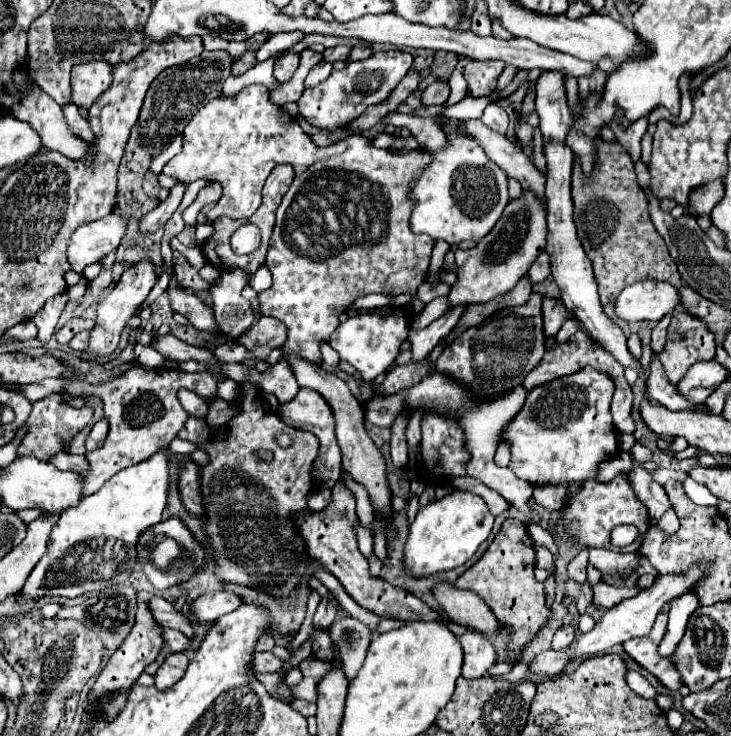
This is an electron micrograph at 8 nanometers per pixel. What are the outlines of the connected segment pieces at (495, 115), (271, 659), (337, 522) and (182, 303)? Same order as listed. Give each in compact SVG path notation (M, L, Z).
M489 103L487 109L483 111L483 117L481 117L483 125L493 129L495 133L505 133L507 127L509 127L509 115L495 103Z
M255 653L251 657L251 669L255 673L277 673L281 671L283 661L277 659L273 653Z
M337 481L333 487L333 499L331 505L321 511L321 513L313 513L307 511L299 515L297 525L301 527L301 535L307 543L309 555L313 559L317 559L319 565L323 565L329 573L333 573L341 585L345 587L345 591L365 609L377 613L379 617L391 617L391 619L401 619L401 621L431 621L437 619L439 613L433 611L431 607L427 607L419 597L415 597L413 593L399 589L399 587L391 587L389 583L385 583L379 577L371 577L369 573L369 563L367 559L359 553L357 549L357 539L353 533L353 527L357 525L357 515L355 515L355 497L353 493L341 483Z
M175 271L171 273L167 293L169 293L169 299L171 299L171 309L175 313L185 315L189 319L189 323L195 325L197 329L203 329L207 333L217 331L217 323L215 323L215 317L211 313L211 307L207 307L199 297L185 293L183 287L179 287L179 283L175 279Z

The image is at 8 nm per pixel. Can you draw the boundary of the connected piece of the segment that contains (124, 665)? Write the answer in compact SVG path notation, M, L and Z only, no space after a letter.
M139 599L135 625L133 625L129 637L127 637L127 639L123 641L123 645L113 653L113 657L111 657L109 663L107 663L107 667L105 667L105 669L101 671L101 675L97 677L95 687L93 687L91 695L89 695L89 703L97 703L97 699L99 699L101 695L119 691L121 687L131 687L131 685L137 681L137 677L143 673L143 669L145 669L147 665L151 665L151 663L157 659L161 647L163 647L163 629L155 623L155 617L151 615L151 609L147 607L147 601Z

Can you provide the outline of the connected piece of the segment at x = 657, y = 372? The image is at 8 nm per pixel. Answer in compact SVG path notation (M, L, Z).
M651 359L651 367L649 367L649 379L645 383L645 395L649 399L653 399L659 405L665 405L667 409L679 411L679 409L699 409L705 411L703 405L693 405L687 399L683 399L677 393L677 387L673 383L667 383L667 377L663 375L663 367L659 365L659 359Z

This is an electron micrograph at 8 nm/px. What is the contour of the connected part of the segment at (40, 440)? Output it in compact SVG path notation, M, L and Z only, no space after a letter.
M47 395L41 401L37 401L33 405L33 411L27 419L29 431L25 435L25 439L19 445L19 455L33 455L41 461L49 461L49 457L57 451L63 451L63 441L71 441L71 437L79 431L85 429L87 423L93 419L93 409L91 407L71 407L67 403L63 403L61 395Z

